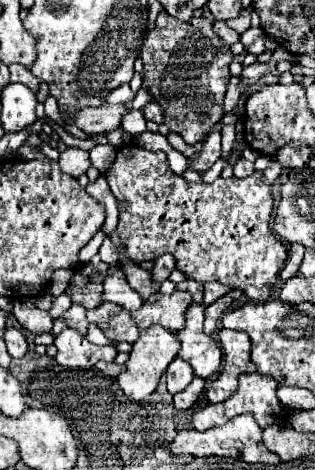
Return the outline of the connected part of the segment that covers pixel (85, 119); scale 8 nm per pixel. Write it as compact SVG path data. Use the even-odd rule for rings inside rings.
M103 105L97 109L93 109L93 107L81 109L77 113L77 117L67 117L61 111L61 117L65 119L65 123L77 125L85 133L109 133L109 131L119 129L125 113L129 113L129 109L125 109L125 105Z

